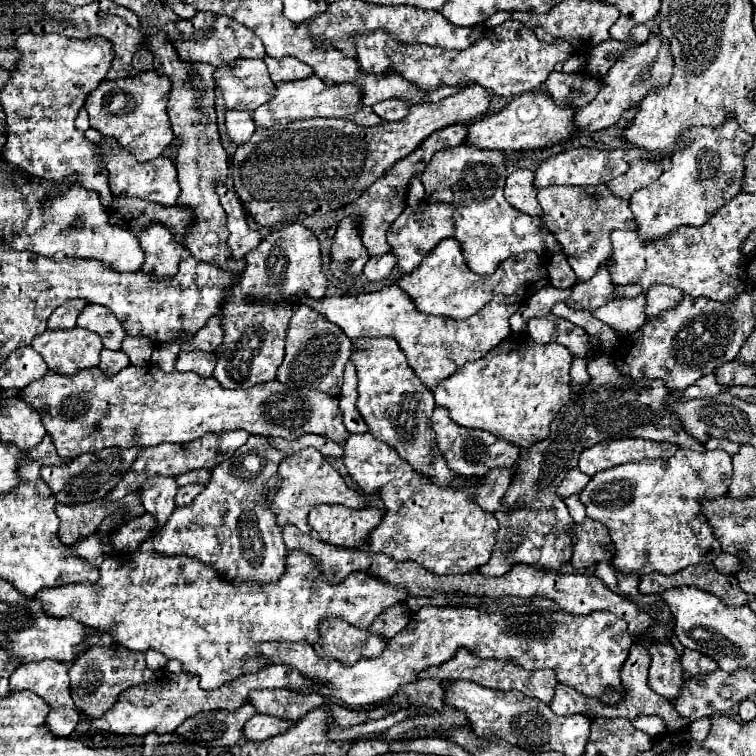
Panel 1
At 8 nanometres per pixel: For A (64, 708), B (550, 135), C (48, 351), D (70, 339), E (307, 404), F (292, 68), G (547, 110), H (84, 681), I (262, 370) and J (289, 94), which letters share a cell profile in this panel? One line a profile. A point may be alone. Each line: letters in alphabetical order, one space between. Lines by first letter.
A
B G
C D
E
F
H
I
J

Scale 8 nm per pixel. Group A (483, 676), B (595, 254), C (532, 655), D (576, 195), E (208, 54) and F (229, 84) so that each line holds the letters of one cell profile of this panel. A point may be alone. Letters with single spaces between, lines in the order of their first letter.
A
B D
C
E
F

